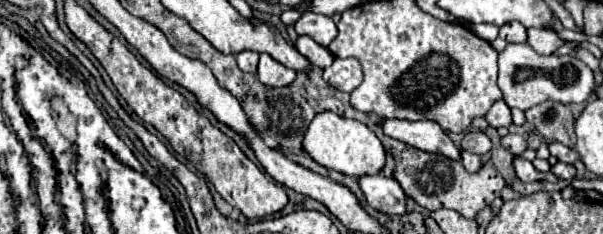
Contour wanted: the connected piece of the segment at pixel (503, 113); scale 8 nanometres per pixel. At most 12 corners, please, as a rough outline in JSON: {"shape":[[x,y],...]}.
{"shape":[[504,100],[492,104],[486,114],[490,126],[510,126],[512,116]]}

